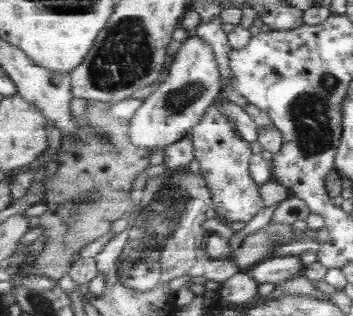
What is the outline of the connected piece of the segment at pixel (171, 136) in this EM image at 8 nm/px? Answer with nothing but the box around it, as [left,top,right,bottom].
[129,32,224,153]

